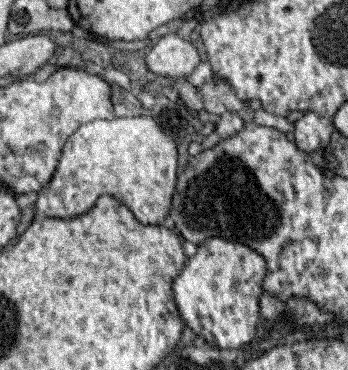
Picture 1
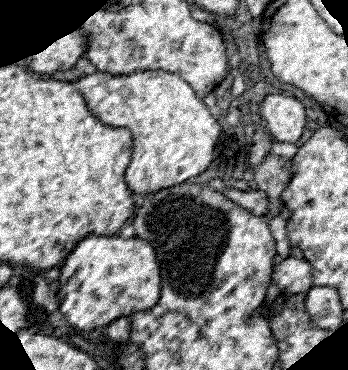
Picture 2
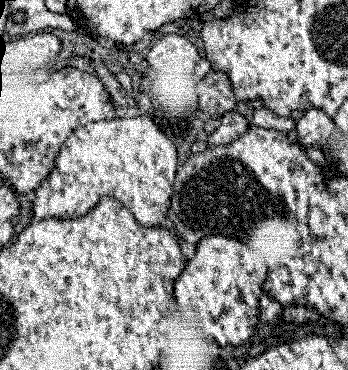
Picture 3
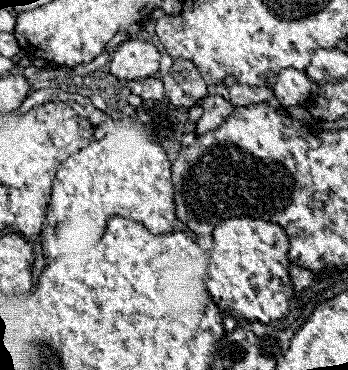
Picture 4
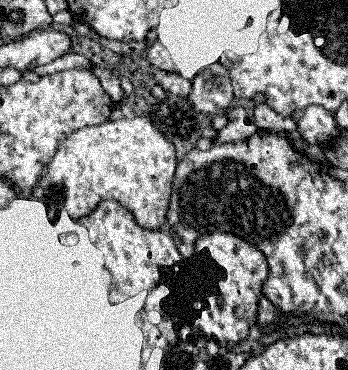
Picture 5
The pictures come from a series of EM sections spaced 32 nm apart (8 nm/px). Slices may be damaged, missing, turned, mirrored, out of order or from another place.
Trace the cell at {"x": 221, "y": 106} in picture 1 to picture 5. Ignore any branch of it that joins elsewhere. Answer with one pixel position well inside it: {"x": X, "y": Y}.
{"x": 212, "y": 93}

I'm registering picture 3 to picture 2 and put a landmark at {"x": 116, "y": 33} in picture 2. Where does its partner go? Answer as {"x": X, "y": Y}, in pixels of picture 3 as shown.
{"x": 14, "y": 156}

